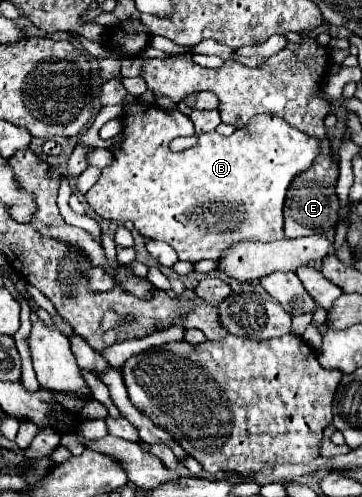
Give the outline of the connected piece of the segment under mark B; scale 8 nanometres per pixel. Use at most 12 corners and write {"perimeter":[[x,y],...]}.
{"perimeter":[[122,111],[86,201],[182,261],[282,239],[322,141],[254,115],[230,137]]}

